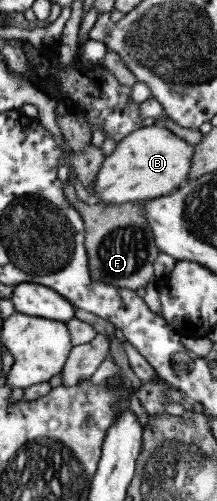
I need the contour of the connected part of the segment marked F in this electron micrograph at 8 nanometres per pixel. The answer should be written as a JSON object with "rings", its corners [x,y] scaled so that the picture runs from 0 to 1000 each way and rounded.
{"rings":[[[295,363],[295,387],[313,403],[373,427],[392,453],[392,491],[415,531],[415,555],[433,563],[475,563],[627,581],[668,575],[710,557],[710,521],[737,503],[714,489],[710,467],[687,457],[664,417],[645,403],[488,407],[452,403],[406,409],[359,397],[341,369]]]}

